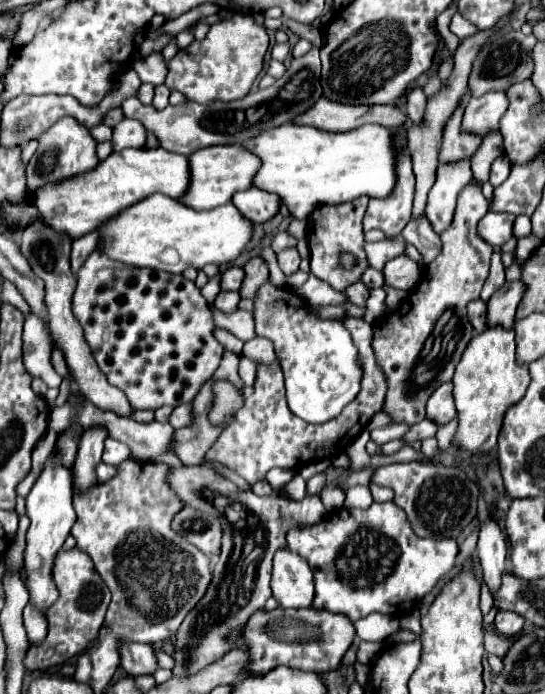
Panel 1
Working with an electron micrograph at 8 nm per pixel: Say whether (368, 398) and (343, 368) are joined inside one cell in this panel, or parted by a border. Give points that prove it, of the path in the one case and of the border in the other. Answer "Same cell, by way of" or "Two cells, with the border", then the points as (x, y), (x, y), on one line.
Two cells, with the border (334, 419), (361, 392), (363, 366), (360, 364), (358, 347), (354, 344), (352, 335), (347, 329)

